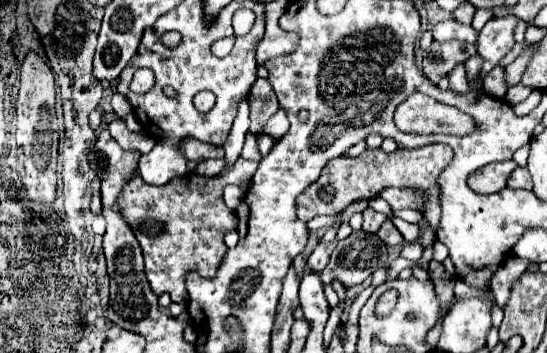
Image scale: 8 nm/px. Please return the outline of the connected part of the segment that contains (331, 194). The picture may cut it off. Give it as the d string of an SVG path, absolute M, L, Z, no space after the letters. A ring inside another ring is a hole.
M426 145L414 151L394 151L386 155L382 149L368 149L360 157L336 157L326 163L320 179L298 197L298 219L308 223L318 215L336 215L356 199L374 199L384 187L416 187L426 191L428 207L424 219L432 229L440 225L440 187L438 177L452 161L448 145Z

